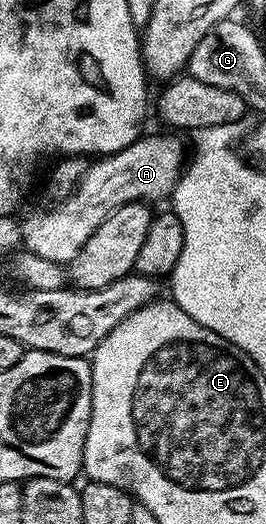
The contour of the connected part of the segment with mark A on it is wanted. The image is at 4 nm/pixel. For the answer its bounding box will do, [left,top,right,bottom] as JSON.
[20,134,186,265]

